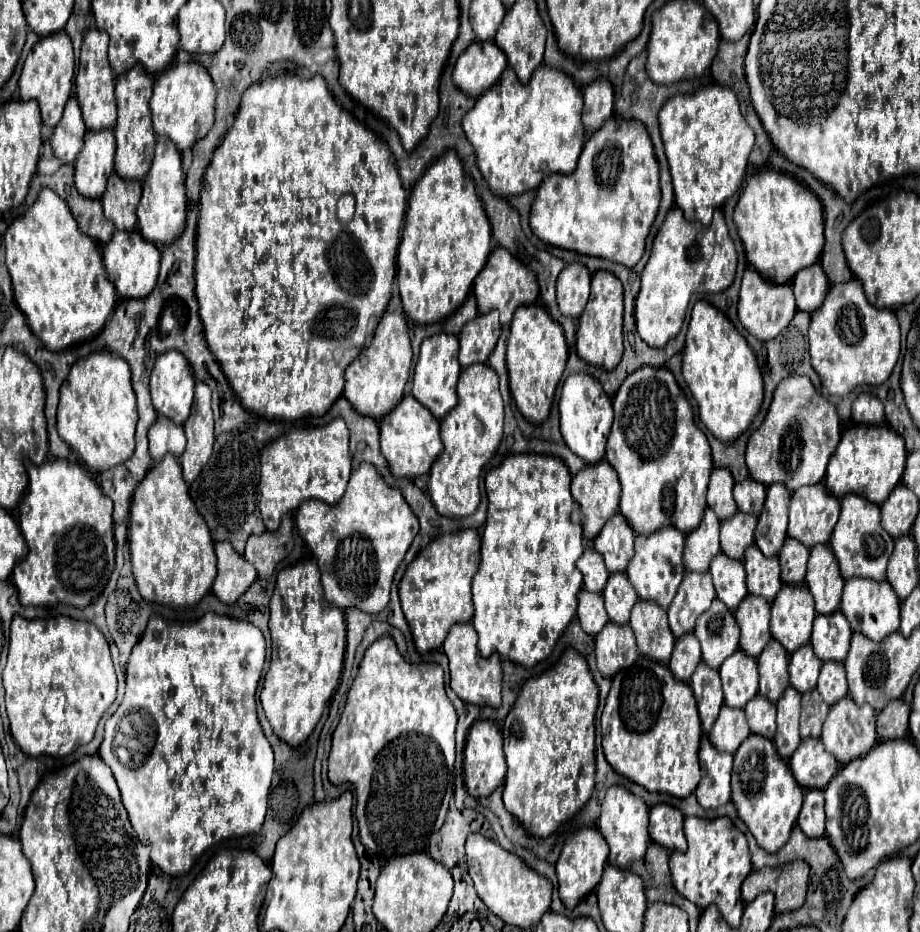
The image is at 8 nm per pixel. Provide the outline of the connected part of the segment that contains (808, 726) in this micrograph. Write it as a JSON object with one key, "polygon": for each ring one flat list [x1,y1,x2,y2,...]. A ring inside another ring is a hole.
{"polygon":[[817,690,801,694,801,738,819,738,827,712,829,706,821,700]]}

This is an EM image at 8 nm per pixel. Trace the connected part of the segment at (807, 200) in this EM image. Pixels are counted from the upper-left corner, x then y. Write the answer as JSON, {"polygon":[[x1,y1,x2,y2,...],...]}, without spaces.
{"polygon":[[761,170,749,176,741,188,733,220,749,264,769,282,791,282,801,268,815,264,821,256,825,242,821,202,805,184,783,172]]}

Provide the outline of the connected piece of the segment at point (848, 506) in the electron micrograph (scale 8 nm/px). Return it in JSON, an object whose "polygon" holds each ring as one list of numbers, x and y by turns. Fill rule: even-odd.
{"polygon":[[857,494,843,496,841,498,841,518,833,530,829,544,835,552,835,558,839,560,841,576,845,580,849,580,853,576,863,576,863,578,871,578,871,580,885,578,885,566,893,552,893,538,881,528,879,506,875,506,873,502,869,502]]}

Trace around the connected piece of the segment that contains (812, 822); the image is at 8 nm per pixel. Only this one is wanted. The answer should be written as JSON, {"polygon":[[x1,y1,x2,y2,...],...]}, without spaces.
{"polygon":[[823,790,805,792,805,802,803,802,797,826,809,838,825,836,825,794]]}

